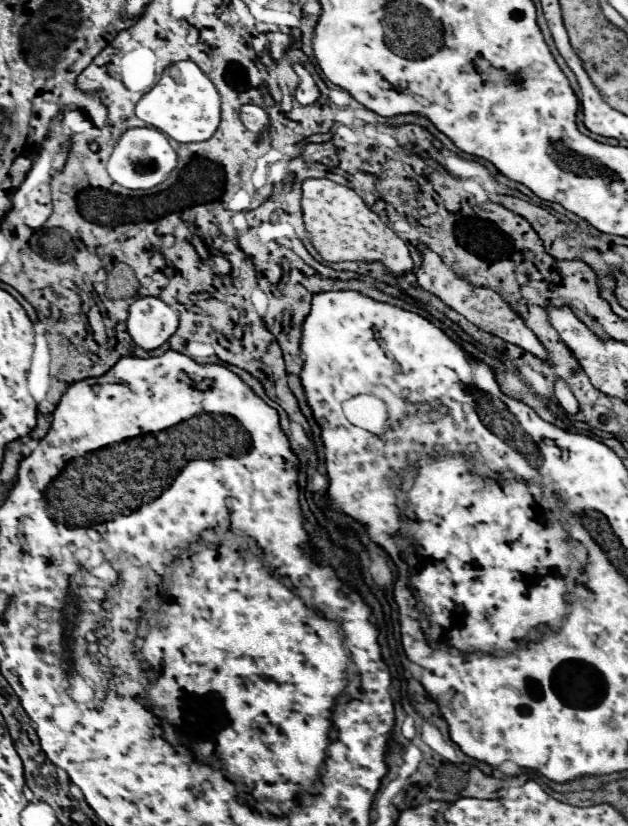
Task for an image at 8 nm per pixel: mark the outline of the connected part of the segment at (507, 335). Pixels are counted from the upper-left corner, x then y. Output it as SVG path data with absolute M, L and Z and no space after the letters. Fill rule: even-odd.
M417 244L417 250L423 258L419 270L415 272L417 282L423 290L439 296L449 308L453 308L455 312L459 312L461 316L465 316L471 324L475 324L477 328L503 338L505 342L511 342L519 348L523 348L525 352L537 356L539 360L549 360L549 350L541 344L541 340L535 336L535 332L531 332L531 328L527 328L525 320L507 304L503 302L503 298L491 290L491 288L481 288L481 286L473 286L471 282L459 278L451 268L447 268L447 264L443 264L443 260L431 252L431 248L427 248L425 244Z

